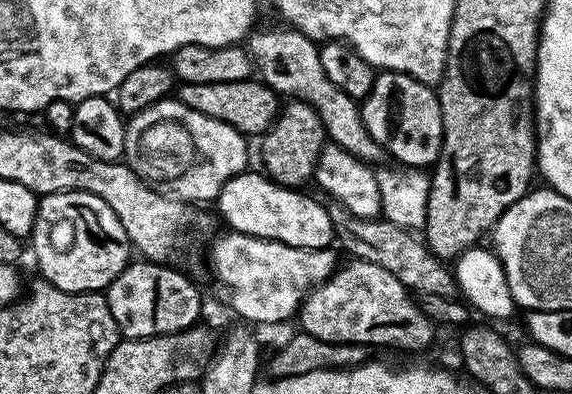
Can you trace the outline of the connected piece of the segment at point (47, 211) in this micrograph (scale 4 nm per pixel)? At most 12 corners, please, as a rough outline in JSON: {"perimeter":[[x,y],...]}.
{"perimeter":[[41,197],[41,279],[102,292],[132,245],[104,198]]}

